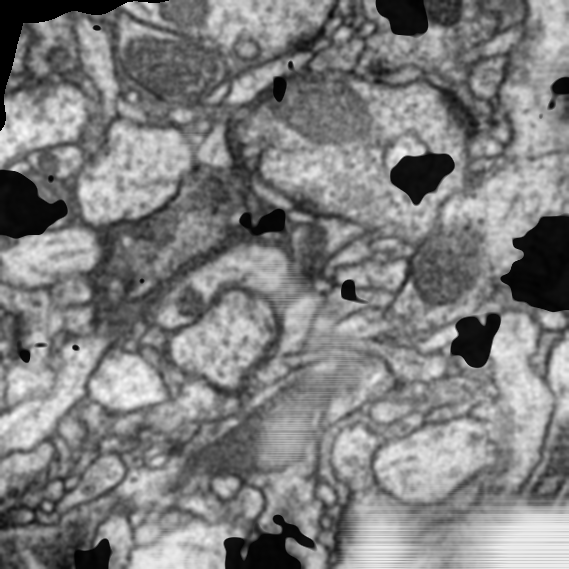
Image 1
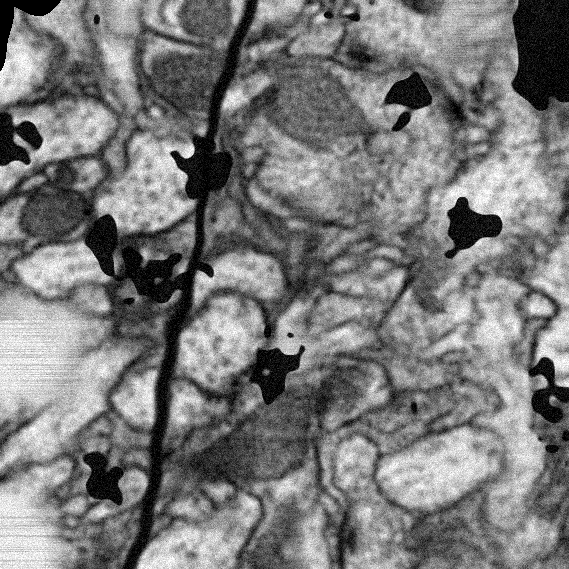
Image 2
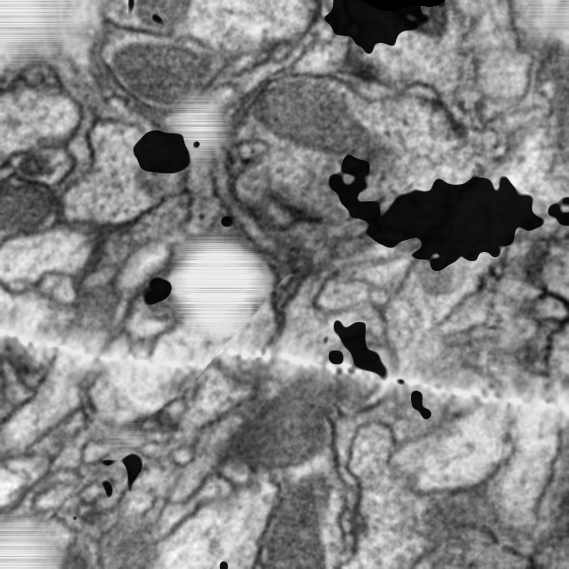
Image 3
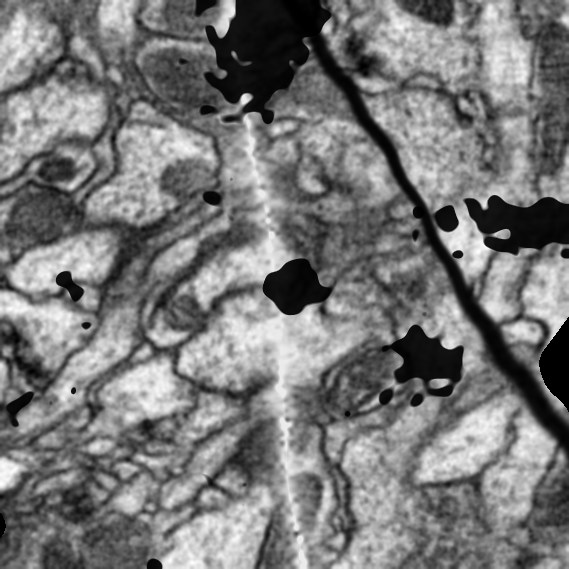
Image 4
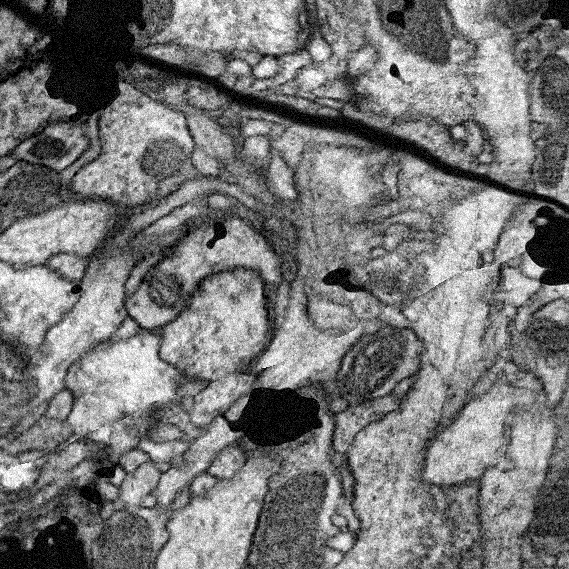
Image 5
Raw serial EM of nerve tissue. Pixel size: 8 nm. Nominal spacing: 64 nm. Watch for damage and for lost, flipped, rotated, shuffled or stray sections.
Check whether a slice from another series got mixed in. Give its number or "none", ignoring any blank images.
none

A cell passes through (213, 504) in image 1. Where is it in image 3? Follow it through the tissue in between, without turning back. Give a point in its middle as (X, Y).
(214, 488)

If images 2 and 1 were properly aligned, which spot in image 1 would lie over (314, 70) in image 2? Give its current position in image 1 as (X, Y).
(335, 84)

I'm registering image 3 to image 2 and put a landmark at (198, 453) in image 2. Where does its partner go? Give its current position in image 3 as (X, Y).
(222, 442)

